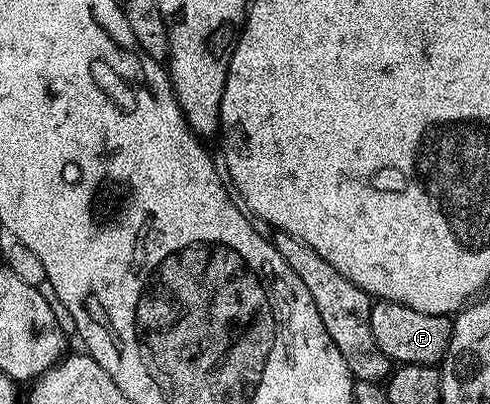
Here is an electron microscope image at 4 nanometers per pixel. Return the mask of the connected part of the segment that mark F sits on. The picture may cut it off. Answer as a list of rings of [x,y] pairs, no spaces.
[[[392,300],[375,302],[371,305],[373,338],[379,349],[399,366],[405,364],[438,365],[447,354],[452,327],[452,321],[448,317],[421,314],[421,310],[394,304]]]

